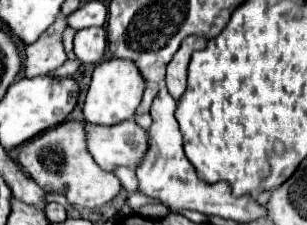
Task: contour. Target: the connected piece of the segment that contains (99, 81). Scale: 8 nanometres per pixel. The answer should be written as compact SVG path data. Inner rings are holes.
M108 59L100 65L96 65L92 73L92 83L86 93L84 101L84 121L96 123L96 125L116 125L126 119L132 119L136 113L136 107L142 101L142 91L146 87L146 81L140 77L138 69L130 61L122 59Z

